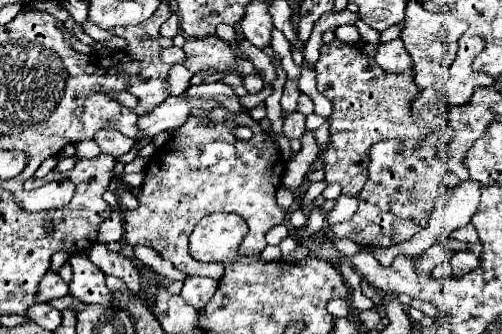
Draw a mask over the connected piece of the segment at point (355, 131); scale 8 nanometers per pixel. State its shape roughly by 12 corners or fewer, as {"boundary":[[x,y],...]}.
{"boundary":[[322,43],[318,91],[332,103],[326,183],[354,197],[370,147],[424,139],[414,73],[386,73],[358,43]]}

